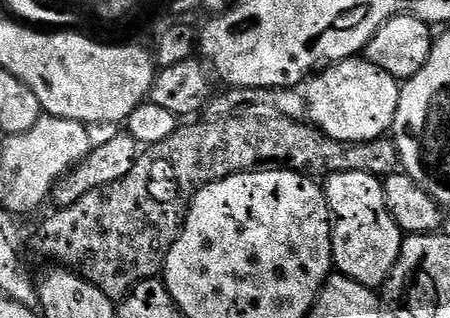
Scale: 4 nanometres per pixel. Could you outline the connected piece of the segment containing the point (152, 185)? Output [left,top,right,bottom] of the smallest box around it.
[36,114,400,302]

